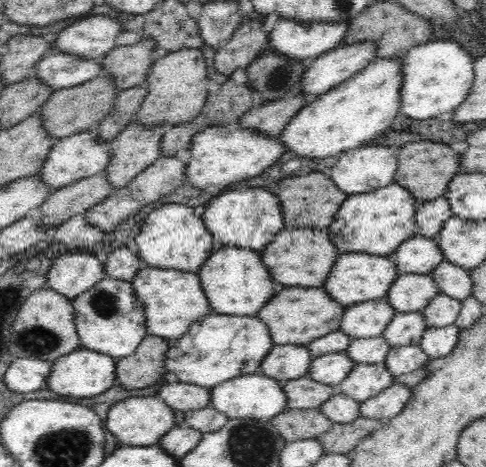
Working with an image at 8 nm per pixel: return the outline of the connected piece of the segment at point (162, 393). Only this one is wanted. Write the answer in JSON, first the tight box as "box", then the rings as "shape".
{"box":[156,382,211,412],"shape":[[[168,382],[160,387],[156,396],[172,409],[184,412],[204,409],[211,403],[210,388],[191,383]]]}

